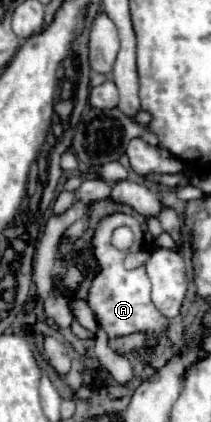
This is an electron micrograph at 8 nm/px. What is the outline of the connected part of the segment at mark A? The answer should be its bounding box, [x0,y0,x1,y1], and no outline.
[90,214,166,344]

